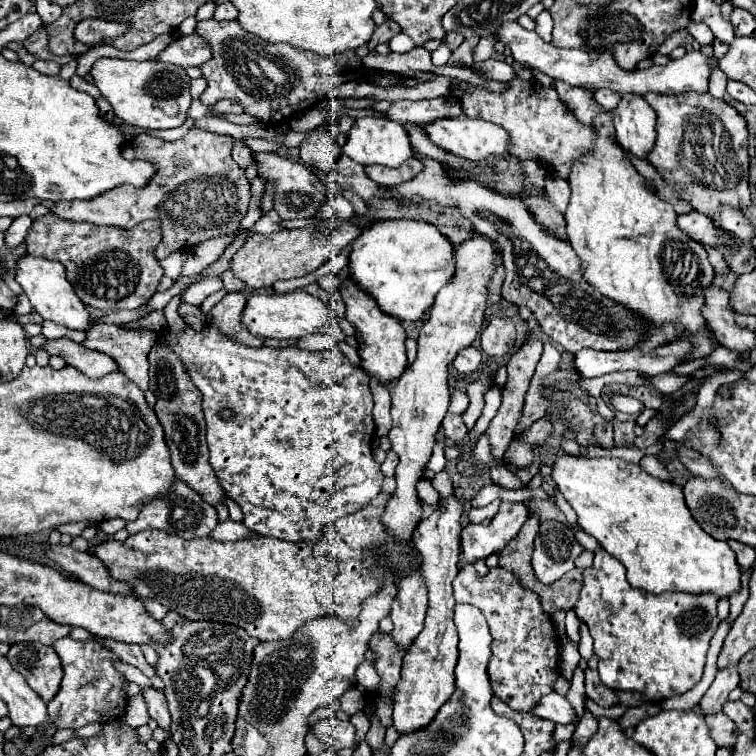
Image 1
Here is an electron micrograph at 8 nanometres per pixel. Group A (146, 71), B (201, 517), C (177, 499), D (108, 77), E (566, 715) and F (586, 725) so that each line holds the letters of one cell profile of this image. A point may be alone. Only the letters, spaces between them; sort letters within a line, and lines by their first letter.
A D
B C
E
F

